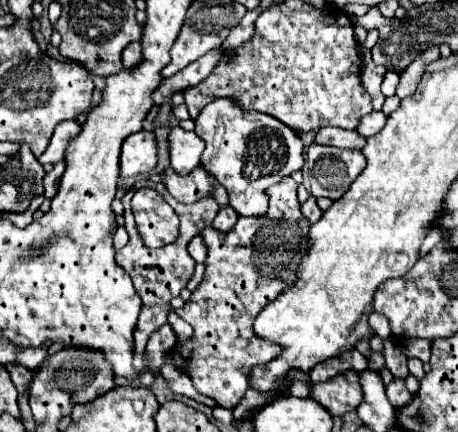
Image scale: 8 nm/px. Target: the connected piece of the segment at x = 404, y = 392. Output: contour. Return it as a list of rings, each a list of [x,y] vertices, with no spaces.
[[[394,379],[388,387],[386,387],[386,395],[388,395],[388,401],[400,409],[404,405],[408,405],[412,401],[412,393],[408,393],[408,389],[404,387],[404,381],[400,379]]]

